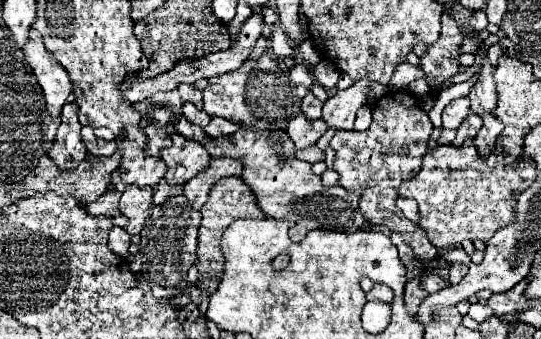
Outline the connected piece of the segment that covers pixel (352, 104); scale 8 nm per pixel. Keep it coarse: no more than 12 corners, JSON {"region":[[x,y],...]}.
{"region":[[358,79],[324,103],[322,119],[354,129],[356,111],[374,103],[372,81]]}

